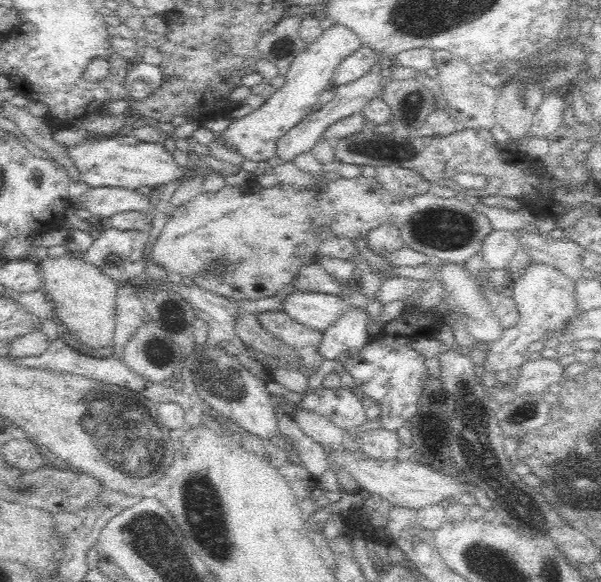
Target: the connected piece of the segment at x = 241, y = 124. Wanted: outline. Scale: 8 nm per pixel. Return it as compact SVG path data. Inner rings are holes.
M332 22L332 25L319 35L317 41L308 44L306 50L292 61L288 73L285 75L284 86L271 92L265 103L250 115L238 120L231 119L228 129L220 136L232 149L244 155L245 159L273 162L276 157L278 140L307 115L314 112L312 107L319 103L320 95L333 87L332 75L336 71L336 67L346 57L354 55L362 47L364 46L362 46L360 38L352 29L346 25Z

